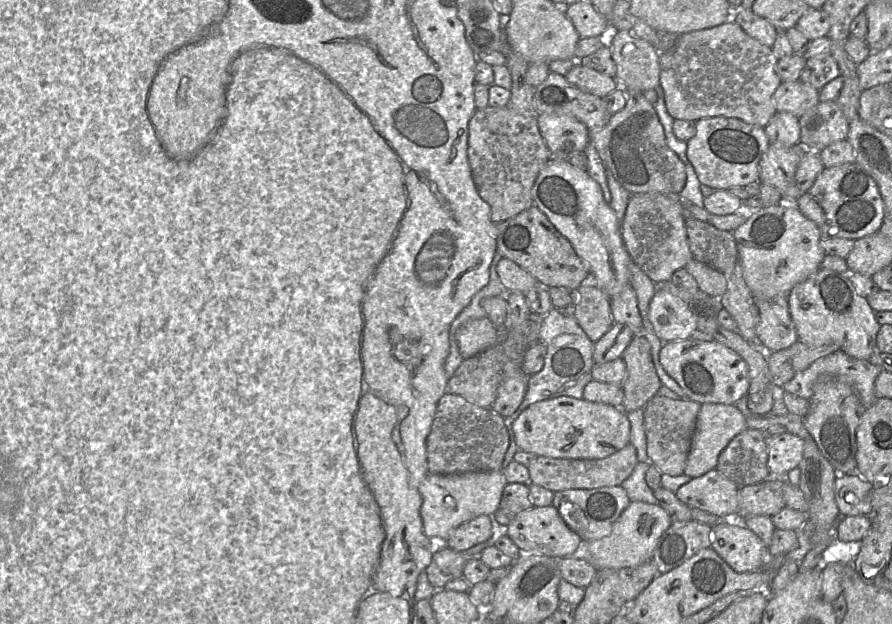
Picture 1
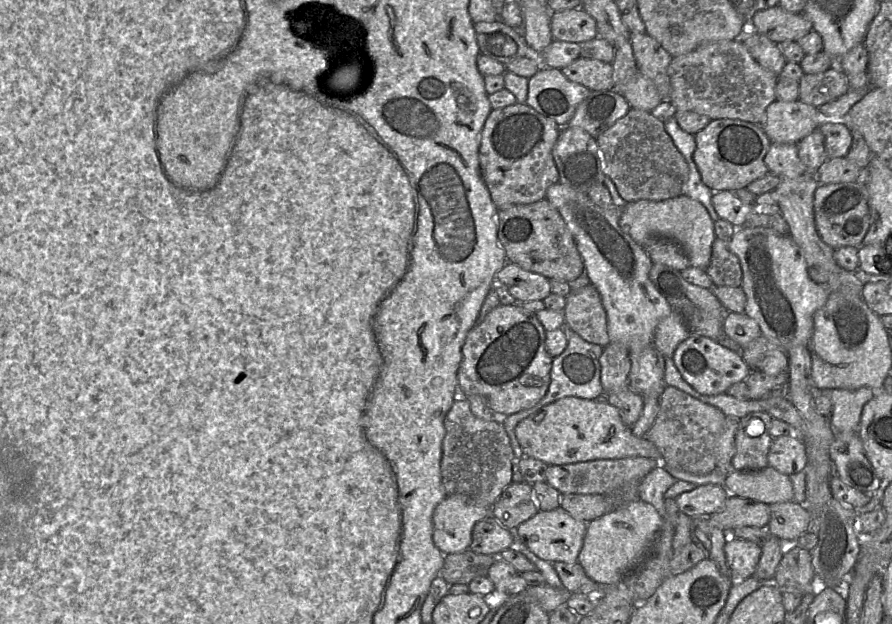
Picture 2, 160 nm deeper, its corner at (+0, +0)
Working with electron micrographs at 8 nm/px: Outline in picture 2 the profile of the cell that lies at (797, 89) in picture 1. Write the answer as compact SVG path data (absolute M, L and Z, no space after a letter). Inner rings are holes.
M775 100L766 109L762 123L771 142L798 144L823 121L819 109L801 100Z

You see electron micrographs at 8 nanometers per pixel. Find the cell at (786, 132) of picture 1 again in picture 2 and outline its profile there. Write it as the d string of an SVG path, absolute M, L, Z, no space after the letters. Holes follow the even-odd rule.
M771 142L765 156L769 172L787 178L798 178L806 174L806 168L799 159L797 147L797 144Z

